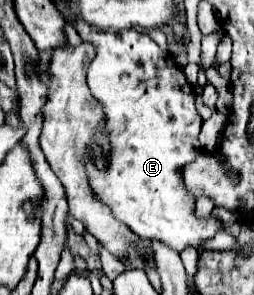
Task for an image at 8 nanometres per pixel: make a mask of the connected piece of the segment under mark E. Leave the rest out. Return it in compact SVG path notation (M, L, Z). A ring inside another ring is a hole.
M71 16L67 18L67 22L77 30L81 40L95 44L97 54L89 64L87 82L91 94L103 104L107 116L107 134L113 144L111 162L107 164L105 170L97 170L93 164L87 166L91 188L111 208L113 216L125 222L139 238L157 240L175 252L181 252L189 246L195 248L197 252L203 252L203 244L209 242L221 230L221 222L213 214L207 218L199 218L195 214L195 196L189 194L181 176L183 168L195 162L197 156L203 152L197 140L203 120L197 114L193 86L185 80L183 70L173 62L173 56L169 58L169 54L163 52L145 32L139 30L103 32L101 28L87 24L79 16Z

